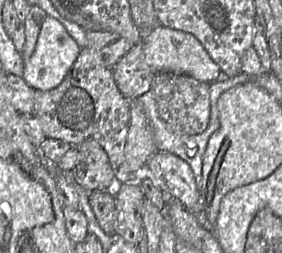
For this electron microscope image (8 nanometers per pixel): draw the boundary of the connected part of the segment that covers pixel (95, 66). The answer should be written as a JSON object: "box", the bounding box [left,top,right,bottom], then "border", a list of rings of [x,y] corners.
{"box":[33,48,136,183],"border":[[[88,48],[80,50],[74,64],[57,87],[48,91],[35,91],[33,112],[35,117],[39,119],[46,138],[62,140],[72,147],[78,147],[84,141],[93,139],[107,153],[115,178],[125,183],[136,174],[130,172],[130,167],[124,156],[124,147],[129,130],[130,101],[119,92],[113,79],[112,69],[106,68],[96,61]]]}

